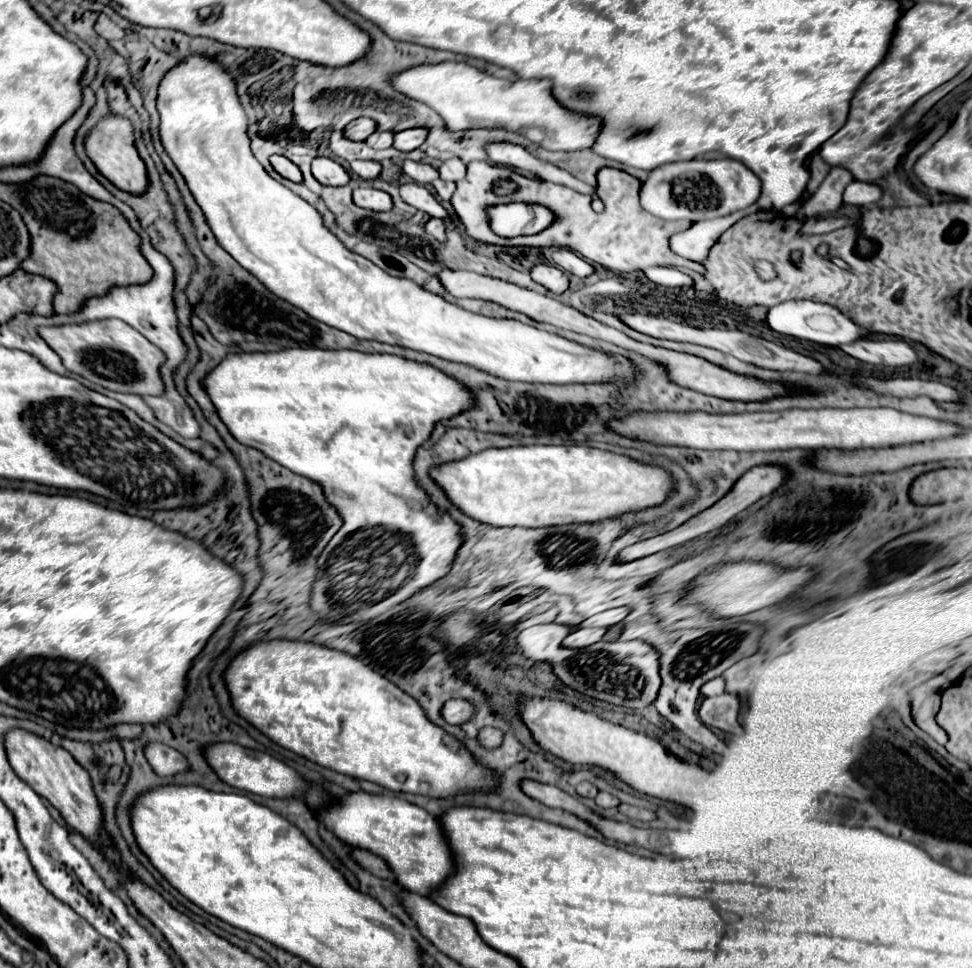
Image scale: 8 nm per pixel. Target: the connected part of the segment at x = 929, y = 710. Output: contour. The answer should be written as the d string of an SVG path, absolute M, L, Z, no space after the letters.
M935 676L919 686L915 686L909 692L909 702L911 702L911 716L913 722L925 730L937 744L945 746L947 744L947 732L937 726L935 722L935 714L939 712L939 704L941 704L941 692L949 686L945 676Z

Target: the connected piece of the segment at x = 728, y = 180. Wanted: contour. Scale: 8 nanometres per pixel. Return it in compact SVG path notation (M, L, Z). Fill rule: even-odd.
M733 158L689 160L689 162L663 164L655 168L643 182L641 204L643 208L647 208L647 212L663 220L687 218L691 222L699 222L743 210L755 204L759 194L761 194L759 176L739 160Z

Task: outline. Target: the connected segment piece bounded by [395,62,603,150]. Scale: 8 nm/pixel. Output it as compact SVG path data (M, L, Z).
M441 62L415 66L397 74L395 88L405 96L431 106L445 122L449 130L469 128L505 128L523 134L533 144L545 150L589 150L599 132L601 116L571 110L551 94L549 78L531 80L501 80L487 72L481 72L465 62Z

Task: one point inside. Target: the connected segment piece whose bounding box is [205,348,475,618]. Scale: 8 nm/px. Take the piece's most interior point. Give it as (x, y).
(352, 422)

